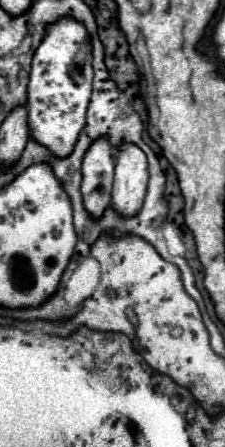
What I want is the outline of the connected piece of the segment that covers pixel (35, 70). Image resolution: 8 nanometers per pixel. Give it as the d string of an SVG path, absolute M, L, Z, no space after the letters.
M60 17L46 25L46 33L34 51L28 83L28 125L32 139L46 145L54 155L72 153L84 127L86 107L92 93L92 43L82 21Z

